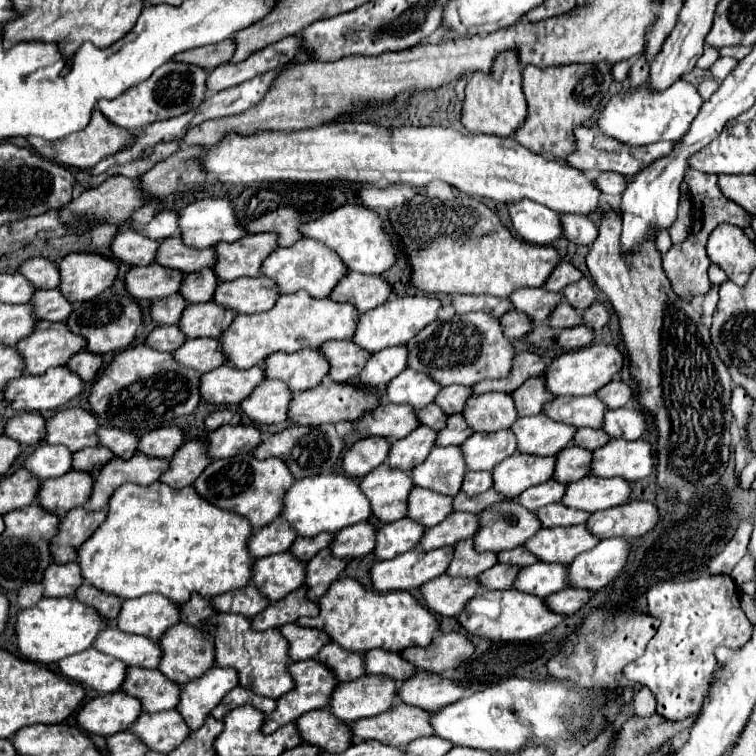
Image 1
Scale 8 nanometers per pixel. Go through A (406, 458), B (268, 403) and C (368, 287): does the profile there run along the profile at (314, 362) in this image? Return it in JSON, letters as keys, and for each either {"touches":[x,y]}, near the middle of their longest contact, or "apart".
{"A":"apart","B":{"touches":[282,380]},"C":"apart"}

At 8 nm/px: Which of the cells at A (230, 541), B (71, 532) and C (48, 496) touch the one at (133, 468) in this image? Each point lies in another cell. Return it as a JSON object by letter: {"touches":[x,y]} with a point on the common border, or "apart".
{"A":{"touches":[130,482]},"B":{"touches":[94,510]},"C":{"touches":[91,491]}}

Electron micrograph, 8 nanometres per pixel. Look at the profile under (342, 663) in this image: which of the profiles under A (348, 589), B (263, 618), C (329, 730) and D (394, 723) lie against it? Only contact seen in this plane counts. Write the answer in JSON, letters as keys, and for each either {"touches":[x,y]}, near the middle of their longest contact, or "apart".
{"A":{"touches":[347,649]},"B":"apart","C":"apart","D":"apart"}

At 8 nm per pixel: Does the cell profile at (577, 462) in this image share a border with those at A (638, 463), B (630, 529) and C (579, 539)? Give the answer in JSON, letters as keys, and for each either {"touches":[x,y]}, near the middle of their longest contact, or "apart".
{"A":{"touches":[591,462]},"B":"apart","C":"apart"}

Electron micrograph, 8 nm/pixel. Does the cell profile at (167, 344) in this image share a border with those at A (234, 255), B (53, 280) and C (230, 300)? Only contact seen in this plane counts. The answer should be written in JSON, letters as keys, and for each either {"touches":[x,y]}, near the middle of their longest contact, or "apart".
{"A":"apart","B":"apart","C":"apart"}

